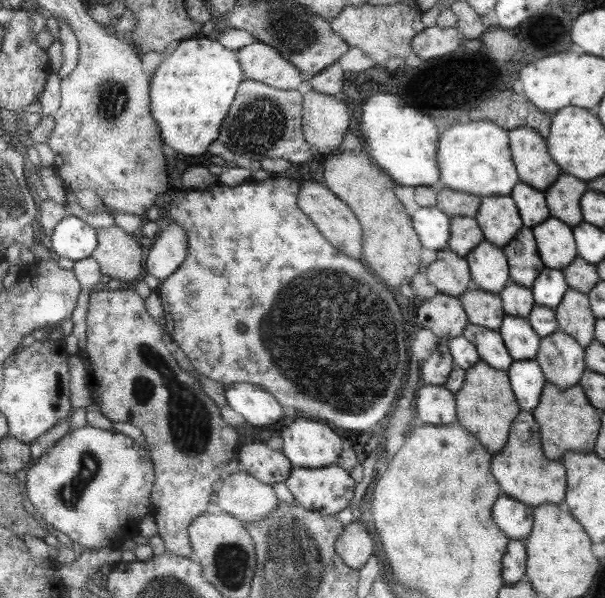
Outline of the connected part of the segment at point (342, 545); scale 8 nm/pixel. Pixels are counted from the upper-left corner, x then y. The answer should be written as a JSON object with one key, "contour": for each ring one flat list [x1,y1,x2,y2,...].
{"contour":[[359,521,350,522,339,537,336,549,349,566,355,570,364,567,375,554,374,541,368,529]]}

